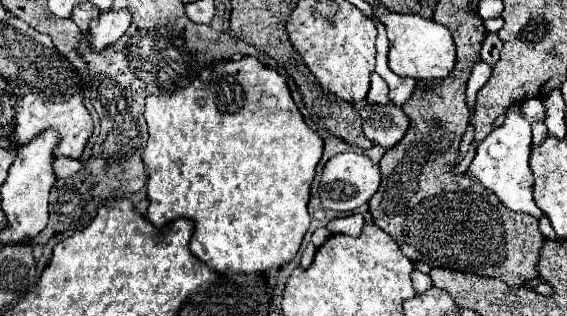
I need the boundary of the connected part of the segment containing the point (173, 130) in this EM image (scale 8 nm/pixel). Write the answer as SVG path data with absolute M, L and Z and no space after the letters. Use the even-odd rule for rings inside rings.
M241 58L237 62L221 62L207 66L199 72L199 76L185 88L167 92L167 94L151 94L145 98L145 120L149 126L149 138L143 152L143 162L147 168L147 196L149 196L149 210L147 218L155 228L163 228L169 222L177 218L189 218L195 228L191 236L191 252L195 258L205 262L211 270L217 270L221 276L227 276L231 272L243 272L243 274L267 274L269 270L281 270L285 268L295 254L299 252L301 240L305 232L309 230L309 186L315 176L315 166L323 154L323 140L317 132L313 132L305 122L301 112L297 110L287 82L283 76L279 76L275 70L261 66L257 58Z

